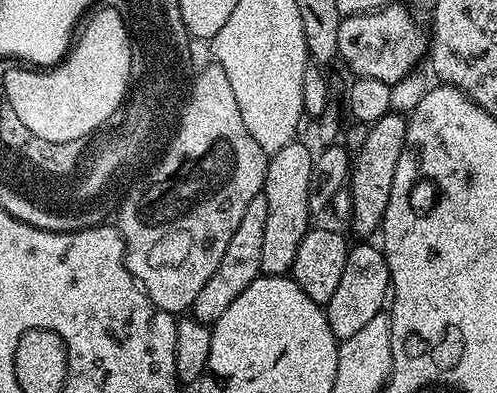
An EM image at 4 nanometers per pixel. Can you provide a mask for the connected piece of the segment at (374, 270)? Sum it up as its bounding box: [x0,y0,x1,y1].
[324,243,391,342]

